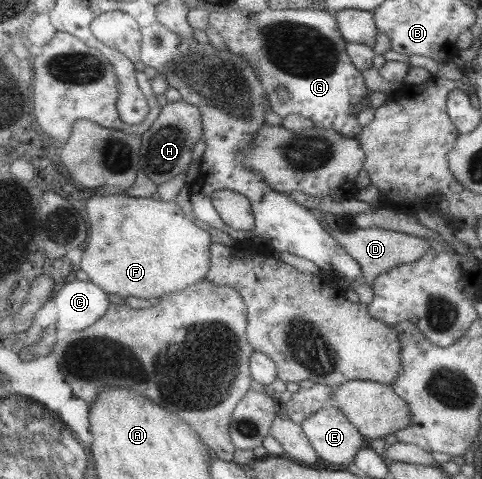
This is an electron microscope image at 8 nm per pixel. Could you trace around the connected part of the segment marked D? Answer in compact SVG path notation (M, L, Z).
M357 228L351 231L332 230L331 237L345 248L345 251L361 266L362 277L365 283L373 289L375 279L382 273L401 264L417 261L432 246L427 238L401 233L400 231L389 231L388 229L363 229Z

